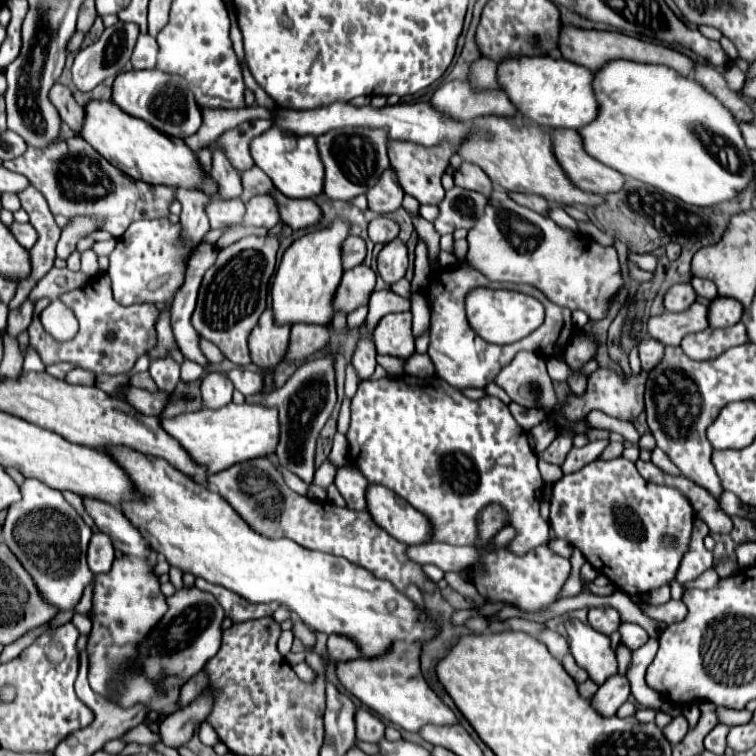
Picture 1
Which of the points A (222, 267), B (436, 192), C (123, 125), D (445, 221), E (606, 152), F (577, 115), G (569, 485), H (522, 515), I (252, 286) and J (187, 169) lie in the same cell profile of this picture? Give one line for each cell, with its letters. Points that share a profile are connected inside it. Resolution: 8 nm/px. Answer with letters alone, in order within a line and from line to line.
A I
B
C J
D
E
F
G
H

